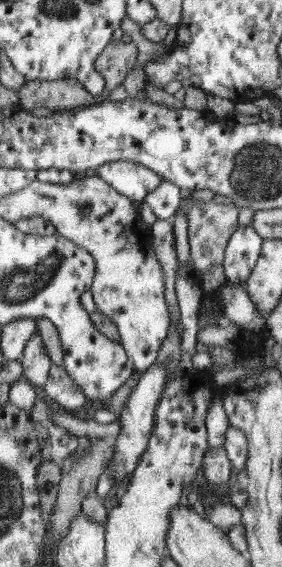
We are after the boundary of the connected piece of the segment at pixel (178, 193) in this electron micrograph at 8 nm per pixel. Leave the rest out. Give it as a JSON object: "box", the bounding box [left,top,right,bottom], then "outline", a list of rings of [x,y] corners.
{"box":[146,181,183,220],"outline":[[[163,181],[147,195],[146,202],[158,219],[172,220],[180,208],[182,198],[183,190],[179,185]]]}

